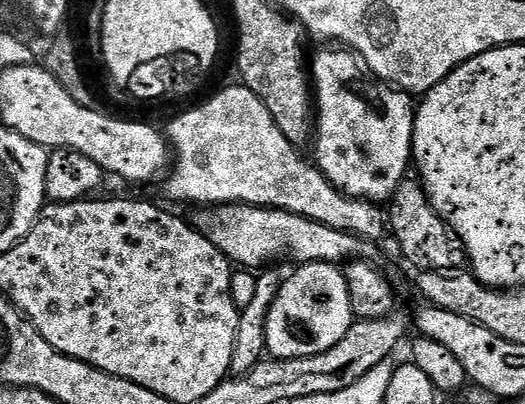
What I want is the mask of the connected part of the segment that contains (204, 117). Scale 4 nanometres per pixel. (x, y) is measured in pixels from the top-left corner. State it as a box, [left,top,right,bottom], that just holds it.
[163,84,390,244]

